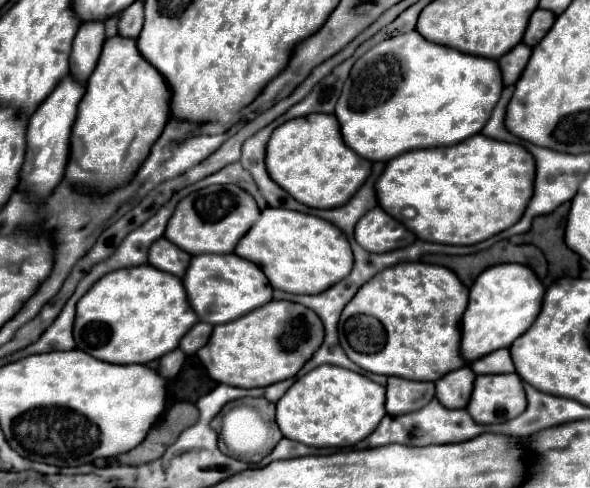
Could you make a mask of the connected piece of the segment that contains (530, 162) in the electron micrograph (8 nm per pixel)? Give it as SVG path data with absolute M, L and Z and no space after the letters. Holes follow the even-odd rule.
M475 134L453 146L411 150L389 160L383 174L377 180L377 198L379 206L383 206L389 216L397 218L421 240L471 246L507 230L521 218L525 206L529 204L529 198L533 196L533 178L535 158L531 156L531 152L527 152L519 144L501 142L487 138L483 134ZM407 206L413 206L417 210L417 216L411 220L403 218L401 214Z

